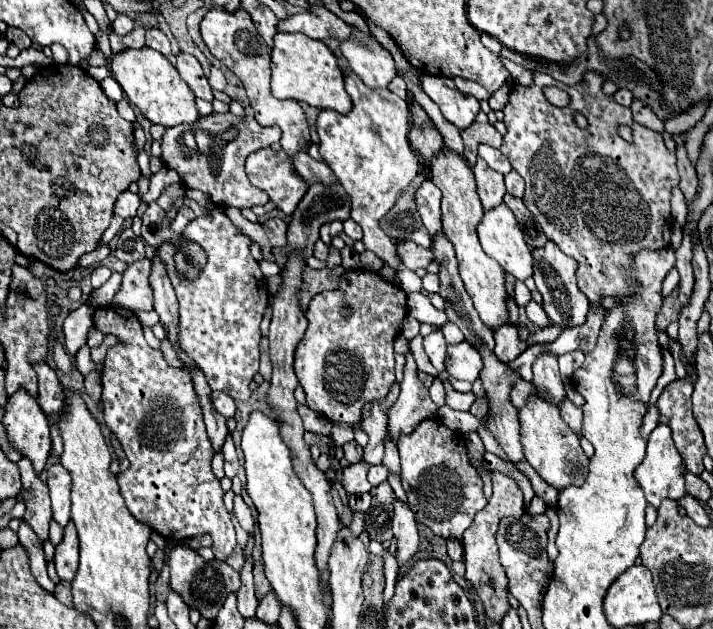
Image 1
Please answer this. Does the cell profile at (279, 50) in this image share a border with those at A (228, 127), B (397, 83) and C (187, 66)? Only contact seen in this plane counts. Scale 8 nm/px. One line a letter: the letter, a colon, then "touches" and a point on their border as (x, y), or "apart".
A: apart
B: apart
C: apart

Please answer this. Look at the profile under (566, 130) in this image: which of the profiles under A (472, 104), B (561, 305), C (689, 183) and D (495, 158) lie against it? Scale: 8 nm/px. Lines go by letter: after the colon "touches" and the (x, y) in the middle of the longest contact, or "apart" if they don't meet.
A: apart
B: touches (575, 270)
C: touches (676, 167)
D: touches (507, 158)

